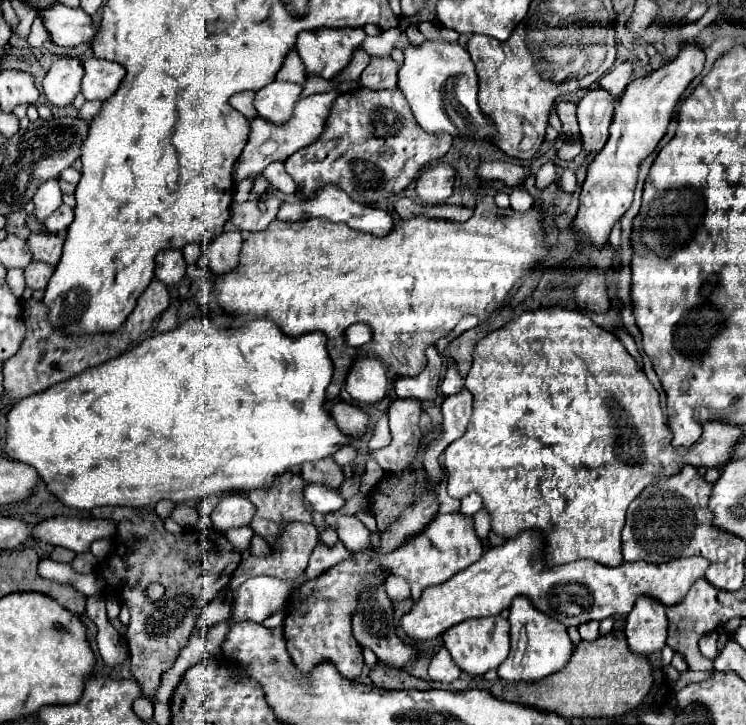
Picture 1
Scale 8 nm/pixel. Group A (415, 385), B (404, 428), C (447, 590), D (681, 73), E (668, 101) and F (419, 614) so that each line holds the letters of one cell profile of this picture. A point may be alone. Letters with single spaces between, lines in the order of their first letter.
A
B
C F
D E

